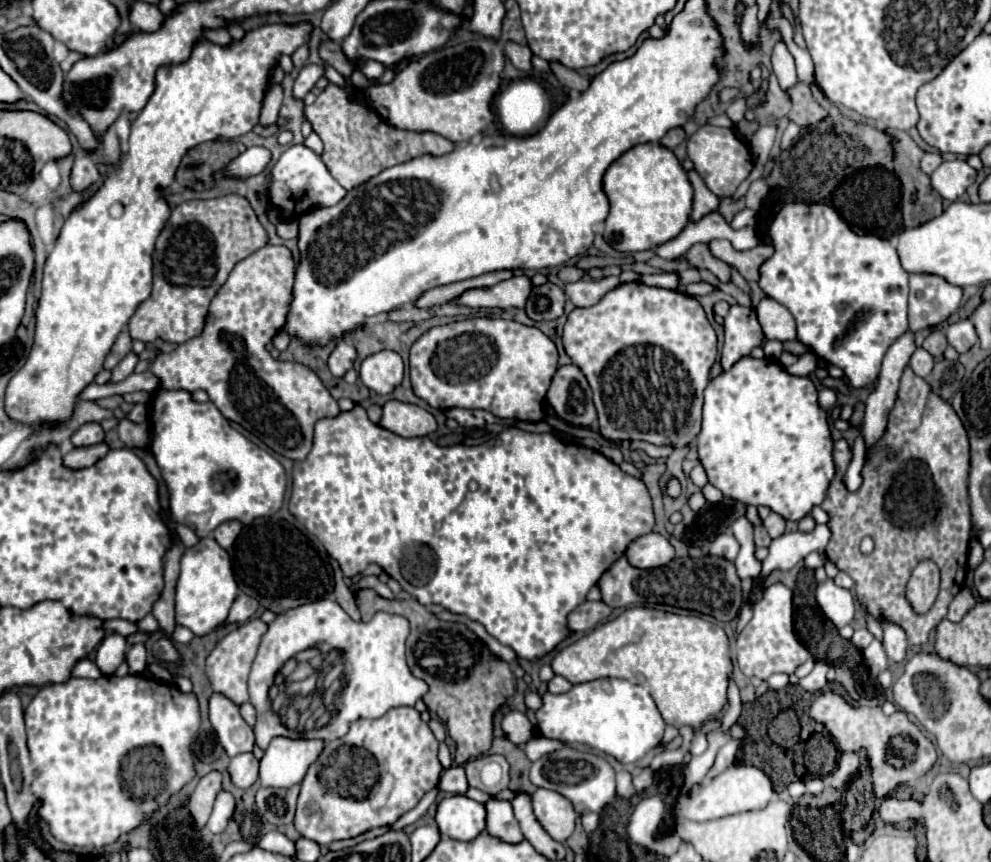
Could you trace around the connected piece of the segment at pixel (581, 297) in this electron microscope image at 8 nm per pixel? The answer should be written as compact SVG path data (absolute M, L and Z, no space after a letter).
M608 276L602 280L578 280L574 284L566 284L564 292L576 308L586 308L600 302L602 296L614 290L618 284L620 284L618 276Z

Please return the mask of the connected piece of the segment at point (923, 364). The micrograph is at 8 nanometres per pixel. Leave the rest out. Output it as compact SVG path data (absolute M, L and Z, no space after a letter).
M916 348L916 352L910 358L910 368L918 374L918 376L928 376L930 370L934 366L934 358L924 350L924 348Z

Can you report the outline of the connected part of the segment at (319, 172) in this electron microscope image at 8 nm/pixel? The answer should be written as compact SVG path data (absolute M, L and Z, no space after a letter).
M290 146L282 154L282 160L278 160L278 164L274 164L274 168L270 172L270 182L262 192L258 192L258 198L262 198L266 202L266 210L280 210L280 214L284 218L288 218L288 212L284 212L286 200L300 200L302 196L306 196L310 200L310 204L326 208L326 206L334 206L336 202L340 202L344 198L344 194L346 194L346 190L332 178L326 164L314 150L310 150L306 146Z

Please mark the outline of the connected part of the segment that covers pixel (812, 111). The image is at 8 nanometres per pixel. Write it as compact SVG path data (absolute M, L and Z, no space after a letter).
M796 84L790 92L792 108L788 112L788 120L796 122L800 126L814 126L828 118L828 110L824 110L812 96L810 88L806 84Z

